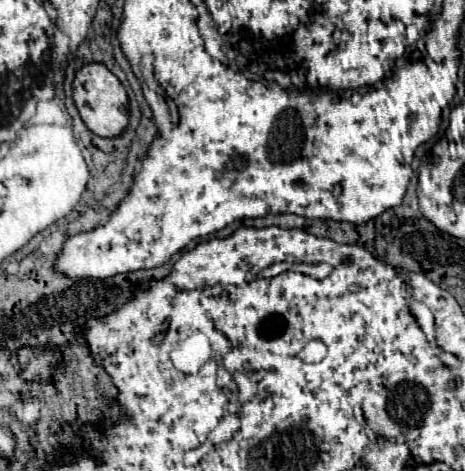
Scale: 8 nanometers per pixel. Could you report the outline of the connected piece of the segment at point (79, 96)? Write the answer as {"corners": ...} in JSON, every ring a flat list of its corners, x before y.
{"corners":[[87,63,73,79,73,101,83,123,99,137,115,137,127,127,127,93,119,79,101,63]]}

